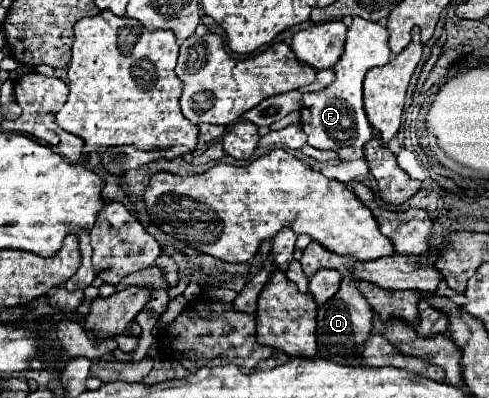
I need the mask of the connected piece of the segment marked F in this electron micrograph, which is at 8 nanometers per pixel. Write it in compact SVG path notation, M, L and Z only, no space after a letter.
M354 17L348 27L344 57L334 65L336 79L326 89L316 93L304 93L302 101L302 129L308 135L308 145L316 149L332 149L344 161L362 159L362 147L372 139L372 125L362 103L362 81L368 69L386 65L390 61L388 29L380 23Z

